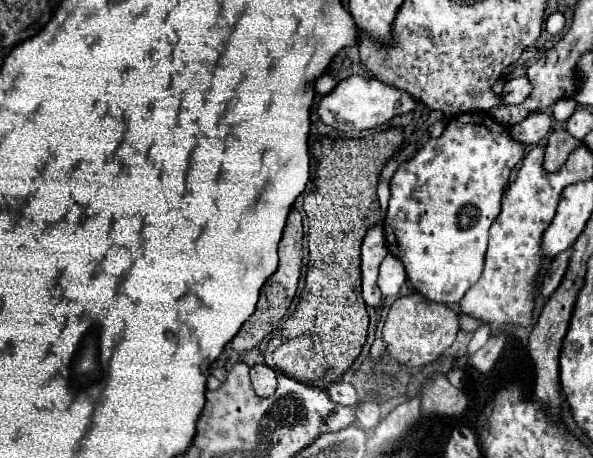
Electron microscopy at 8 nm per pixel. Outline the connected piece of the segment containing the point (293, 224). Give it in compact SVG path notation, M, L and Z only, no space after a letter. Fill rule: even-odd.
M293 209L287 217L283 239L279 243L279 269L261 287L257 311L243 323L239 333L233 337L233 349L235 351L253 349L261 339L265 339L281 323L281 319L289 311L289 305L291 305L291 301L295 297L295 291L297 291L297 281L299 281L299 275L301 275L301 259L303 259L303 217L297 209Z

